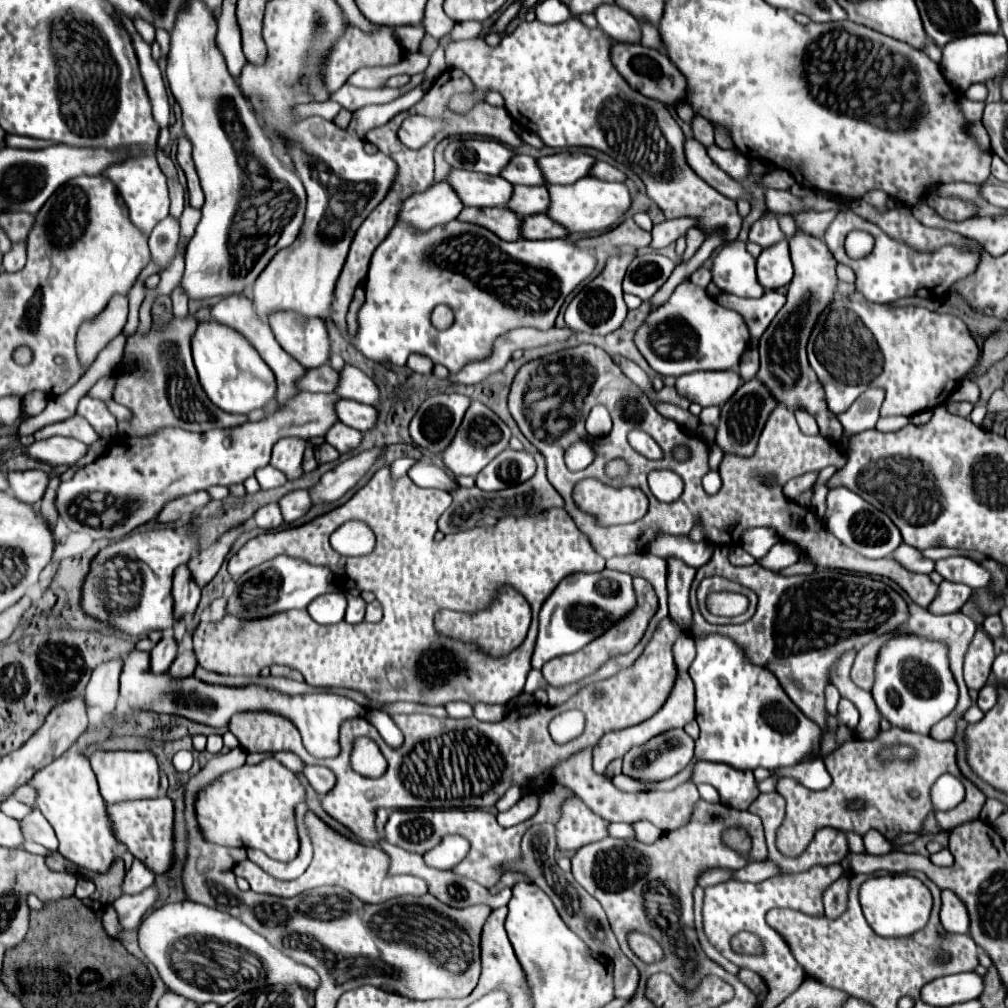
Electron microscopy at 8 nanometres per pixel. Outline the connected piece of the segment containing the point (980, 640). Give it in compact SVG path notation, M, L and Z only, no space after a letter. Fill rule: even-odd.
M977 631L965 653L965 661L963 661L965 683L969 689L979 691L985 687L995 657L997 653L995 653L993 641L987 637L985 631Z

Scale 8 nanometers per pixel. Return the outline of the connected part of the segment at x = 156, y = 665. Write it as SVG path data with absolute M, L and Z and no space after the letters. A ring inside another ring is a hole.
M165 635L151 651L151 673L159 675L159 673L165 673L171 665L171 661L175 659L177 655L177 649L179 645L175 643L175 639L171 635Z

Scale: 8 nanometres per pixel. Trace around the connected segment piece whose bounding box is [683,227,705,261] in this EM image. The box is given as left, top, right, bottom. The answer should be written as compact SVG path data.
M693 227L693 229L689 229L687 231L687 249L685 249L685 255L683 255L683 259L687 261L687 259L691 259L693 257L693 253L701 247L701 243L705 241L705 233L701 231L701 229L697 229L697 227Z

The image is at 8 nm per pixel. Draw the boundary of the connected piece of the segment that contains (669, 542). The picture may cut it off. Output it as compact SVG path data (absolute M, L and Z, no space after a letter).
M659 535L649 547L649 553L659 555L663 559L671 559L671 557L679 557L679 561L699 569L703 567L713 553L713 545L707 541L699 541L693 543L689 537L667 537L667 535Z

